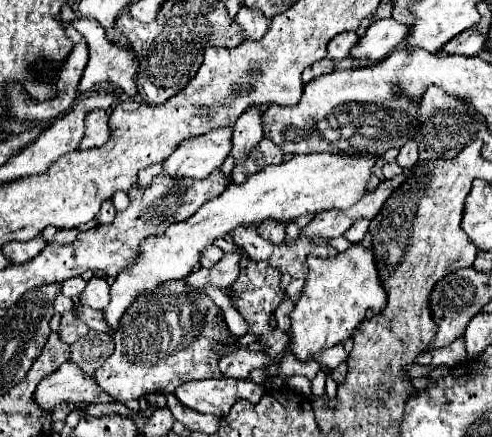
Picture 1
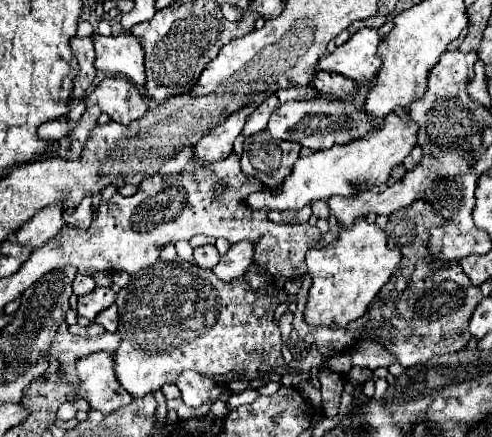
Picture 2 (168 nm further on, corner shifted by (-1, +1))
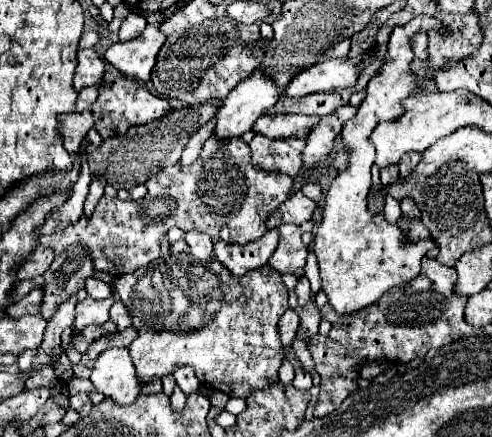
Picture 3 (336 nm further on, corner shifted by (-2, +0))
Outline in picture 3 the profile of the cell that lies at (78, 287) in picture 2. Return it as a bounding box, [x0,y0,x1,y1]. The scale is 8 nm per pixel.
[85,278,113,300]

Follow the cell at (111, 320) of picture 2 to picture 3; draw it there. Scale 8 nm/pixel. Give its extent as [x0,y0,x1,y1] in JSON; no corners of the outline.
[111,300,131,330]

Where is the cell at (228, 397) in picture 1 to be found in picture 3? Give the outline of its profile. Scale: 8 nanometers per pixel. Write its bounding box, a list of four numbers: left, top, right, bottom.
[173,366,199,394]

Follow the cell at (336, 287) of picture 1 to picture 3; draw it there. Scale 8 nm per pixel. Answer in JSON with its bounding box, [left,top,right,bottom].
[313,16,443,314]

